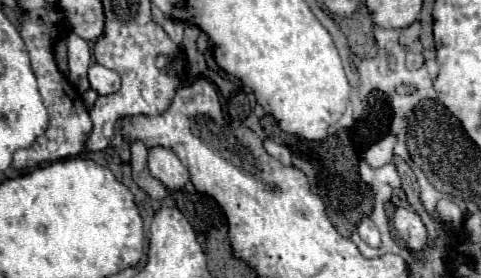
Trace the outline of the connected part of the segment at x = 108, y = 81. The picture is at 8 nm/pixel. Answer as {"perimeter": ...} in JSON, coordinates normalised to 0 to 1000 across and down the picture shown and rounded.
{"perimeter":[[[189,230],[185,237],[185,295],[189,295],[189,317],[202,324],[210,345],[222,345],[222,338],[235,338],[252,317],[252,281],[239,252],[227,252],[210,230]]]}

